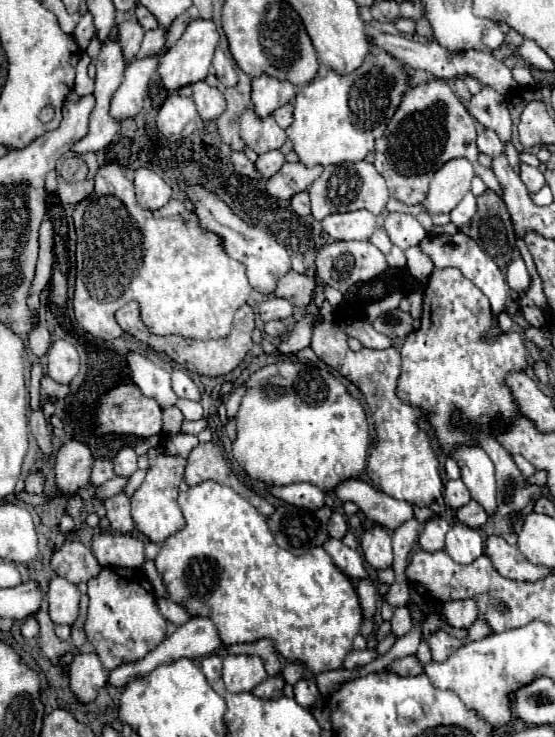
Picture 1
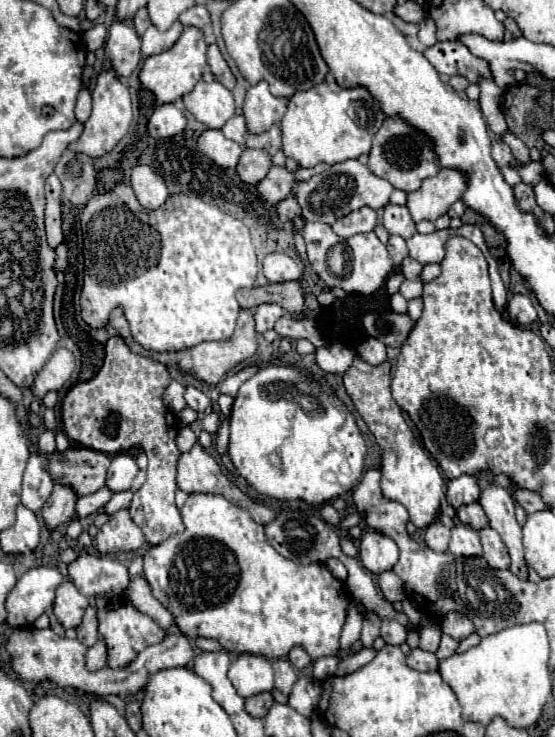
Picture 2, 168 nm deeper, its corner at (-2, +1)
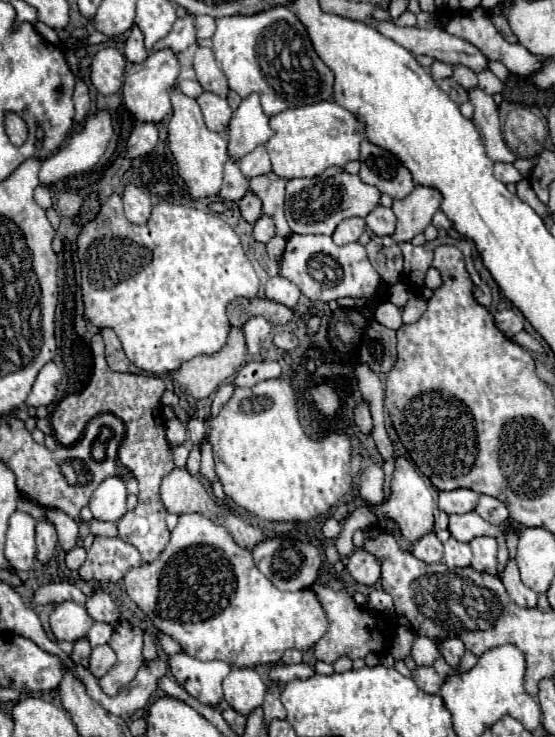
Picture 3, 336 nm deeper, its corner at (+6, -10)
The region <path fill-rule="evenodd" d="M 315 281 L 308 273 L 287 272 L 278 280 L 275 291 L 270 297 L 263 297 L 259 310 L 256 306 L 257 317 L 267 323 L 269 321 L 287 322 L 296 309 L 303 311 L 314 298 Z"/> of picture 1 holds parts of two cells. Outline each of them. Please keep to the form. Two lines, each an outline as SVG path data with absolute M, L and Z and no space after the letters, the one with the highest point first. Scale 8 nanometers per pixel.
M295 270L287 272L278 280L272 297L284 298L293 304L295 309L303 311L314 298L315 281L308 273L297 273Z
M263 297L263 302L259 304L259 310L256 306L257 317L267 323L269 321L284 321L287 322L289 316L296 312L295 307L291 302L284 300L284 298L277 297Z

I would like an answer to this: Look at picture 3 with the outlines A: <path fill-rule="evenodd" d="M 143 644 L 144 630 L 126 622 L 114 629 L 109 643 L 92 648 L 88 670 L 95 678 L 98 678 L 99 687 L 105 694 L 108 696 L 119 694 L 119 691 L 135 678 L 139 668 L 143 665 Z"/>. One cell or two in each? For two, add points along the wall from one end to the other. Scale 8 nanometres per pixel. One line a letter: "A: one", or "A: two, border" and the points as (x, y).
A: two, border (109, 643), (108, 645), (116, 656), (116, 661), (114, 666), (98, 679)

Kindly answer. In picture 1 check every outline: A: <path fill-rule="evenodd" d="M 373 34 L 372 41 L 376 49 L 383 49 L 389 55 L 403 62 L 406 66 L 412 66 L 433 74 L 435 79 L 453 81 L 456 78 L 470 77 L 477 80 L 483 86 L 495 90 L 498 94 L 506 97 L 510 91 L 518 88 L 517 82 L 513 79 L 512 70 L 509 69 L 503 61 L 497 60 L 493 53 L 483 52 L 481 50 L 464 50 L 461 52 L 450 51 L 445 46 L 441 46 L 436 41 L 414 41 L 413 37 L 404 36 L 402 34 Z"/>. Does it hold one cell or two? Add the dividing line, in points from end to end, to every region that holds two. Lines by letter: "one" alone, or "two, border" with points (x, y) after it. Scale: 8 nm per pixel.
A: one

